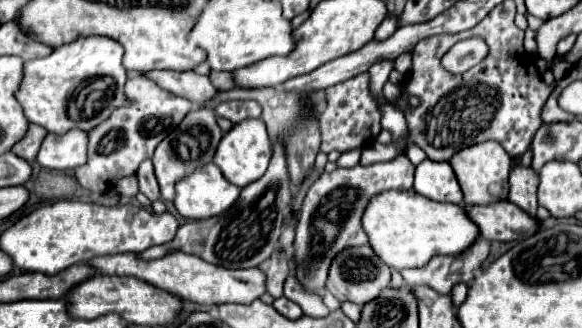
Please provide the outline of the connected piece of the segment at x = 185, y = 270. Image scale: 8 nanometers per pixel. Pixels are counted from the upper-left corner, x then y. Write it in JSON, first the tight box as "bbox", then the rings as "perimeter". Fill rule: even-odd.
{"bbox":[89,254,265,306],"perimeter":[[[115,254],[109,258],[93,258],[89,262],[101,270],[101,274],[119,274],[119,276],[135,276],[141,280],[151,282],[153,286],[167,290],[171,294],[181,296],[183,300],[205,304],[205,306],[219,306],[219,304],[251,304],[259,300],[265,290],[265,274],[259,268],[247,270],[229,270],[221,266],[213,266],[203,262],[203,258],[191,254],[167,254],[165,258],[153,262],[141,262],[137,254]]]}

